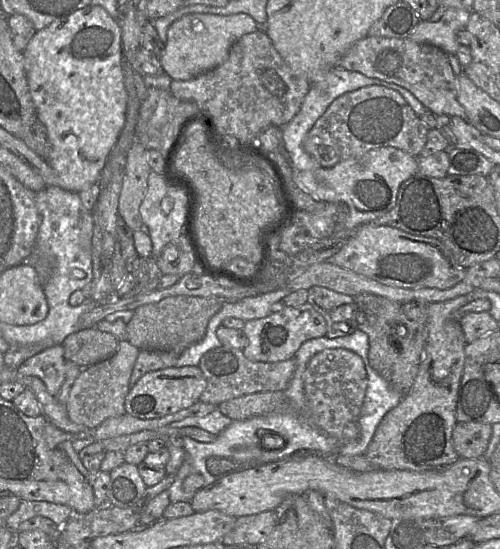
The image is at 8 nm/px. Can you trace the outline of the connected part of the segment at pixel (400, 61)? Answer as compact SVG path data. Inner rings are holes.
M366 36L352 45L337 67L404 87L436 116L450 115L466 119L465 109L457 100L457 79L448 54L437 46L418 43L409 37Z

